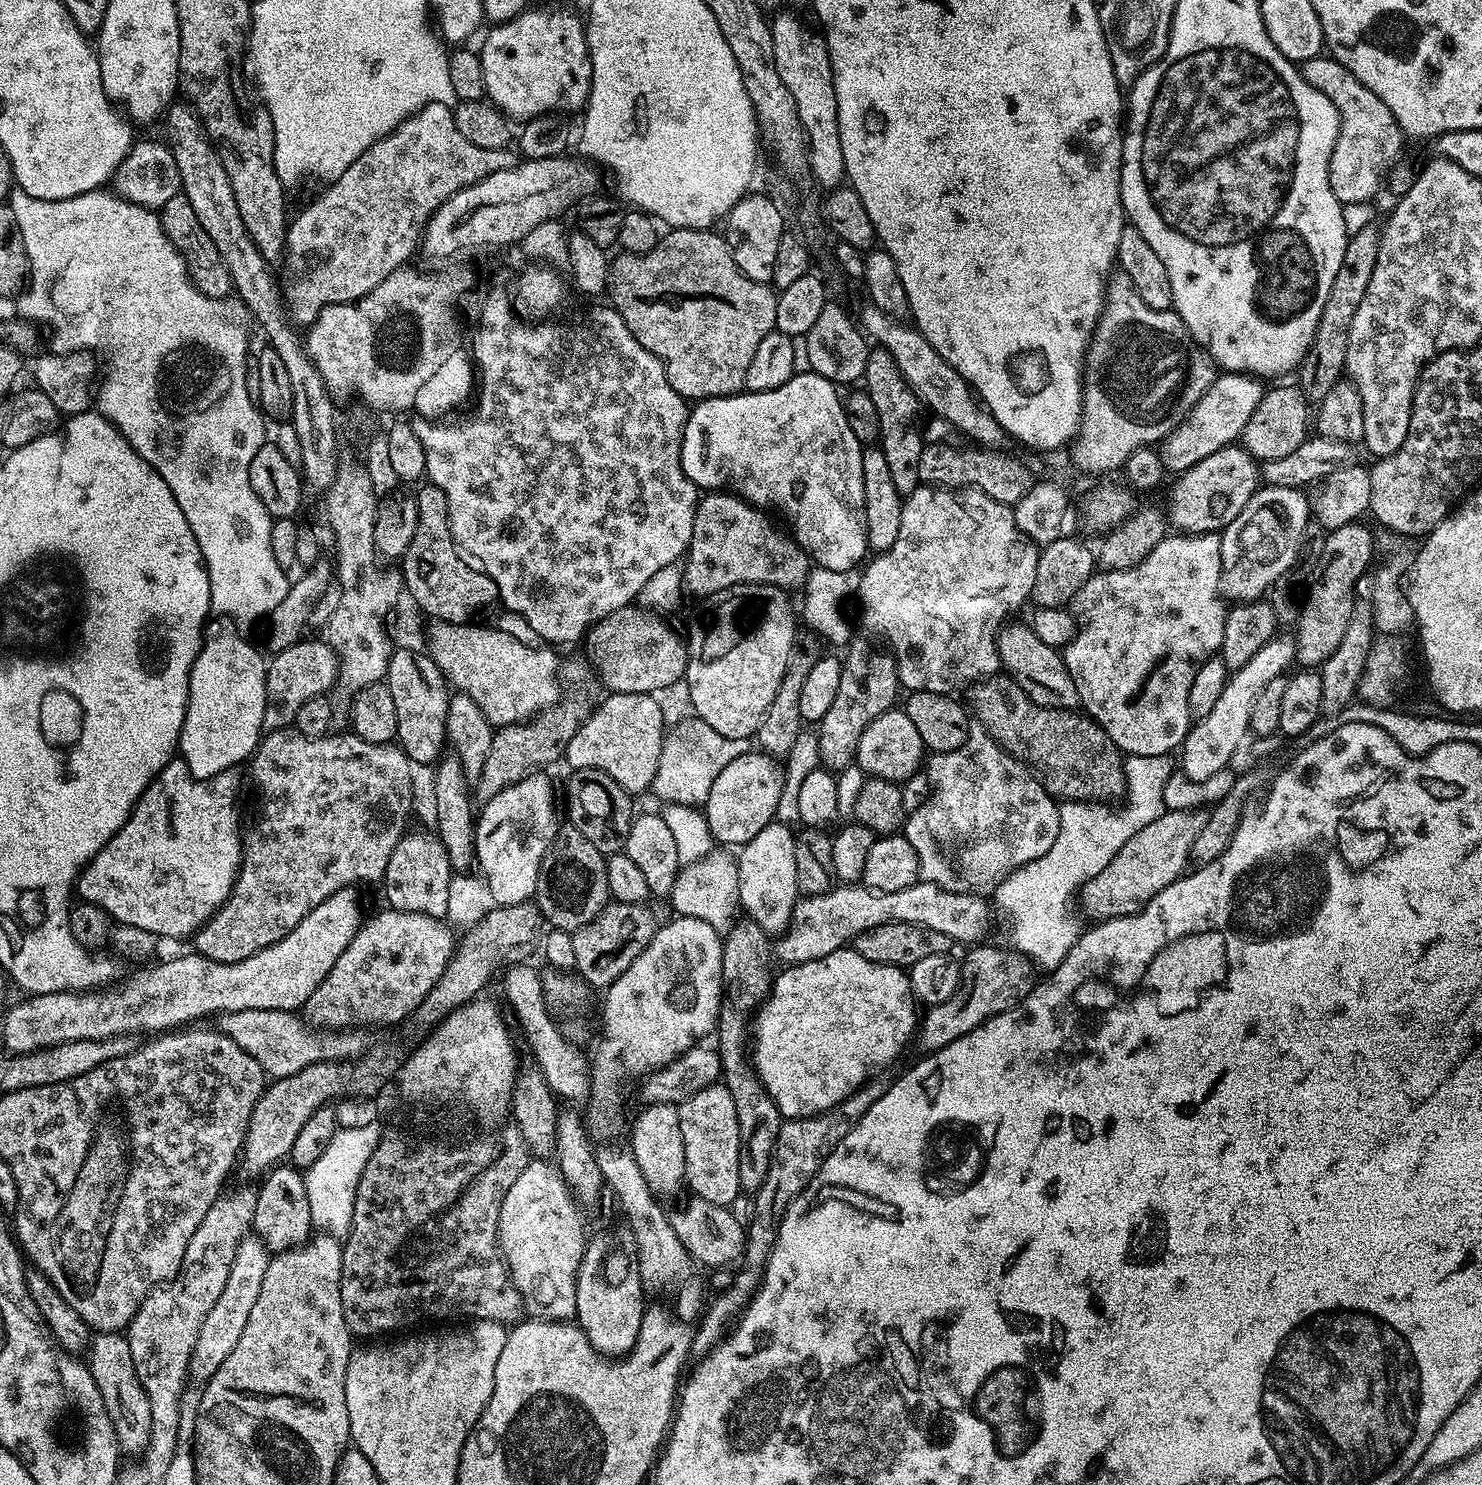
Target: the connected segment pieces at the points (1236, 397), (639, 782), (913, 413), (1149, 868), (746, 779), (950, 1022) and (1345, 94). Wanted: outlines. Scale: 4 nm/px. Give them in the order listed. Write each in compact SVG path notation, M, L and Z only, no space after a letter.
M1225 371L1217 375L1210 390L1198 398L1187 418L1159 445L1158 451L1165 469L1173 474L1182 473L1202 462L1202 458L1210 458L1210 454L1235 445L1243 437L1246 422L1250 422L1250 414L1258 410L1258 402L1265 394L1265 385L1259 383L1261 381L1255 375L1243 372Z
M614 692L605 695L605 700L588 713L584 725L576 731L566 746L563 759L568 760L569 769L593 768L602 770L618 782L628 793L647 793L658 773L659 758L666 733L664 712L655 695L622 694Z
M879 346L873 347L866 358L862 388L870 394L870 399L878 409L880 423L878 447L886 454L892 482L901 497L906 497L922 484L918 474L918 462L922 462L922 450L925 445L925 429L922 422L920 424L921 402L904 380L891 354Z
M1176 808L1173 812L1172 809L1165 810L1154 822L1150 822L1150 826L1142 826L1142 830L1138 830L1138 834L1134 834L1134 838L1130 838L1130 842L1126 842L1122 850L1118 850L1118 854L1109 862L1106 870L1099 872L1084 885L1082 900L1084 896L1084 904L1089 912L1097 916L1095 919L1100 922L1114 920L1117 916L1128 916L1131 912L1139 912L1150 898L1154 898L1159 892L1166 890L1166 886L1170 886L1185 875L1189 867L1187 864L1192 860L1194 842L1198 842L1202 830L1206 830L1208 818L1209 813L1203 812L1200 808Z
M751 750L727 763L722 774L714 781L709 797L702 805L702 811L709 826L713 841L720 846L736 844L742 846L766 830L766 826L776 820L778 798L782 798L784 777L771 755L760 750Z
M980 946L969 947L972 949L962 957L960 984L953 996L940 1005L929 1007L925 1016L923 1013L914 1036L914 1044L921 1048L921 1053L931 1054L950 1046L950 1042L970 1034L970 1030L982 1026L990 1018L1009 1012L1032 992L1034 970L1025 957L1012 950L1006 952L1002 948L976 947Z
M1321 54L1313 60L1303 61L1302 71L1306 82L1314 86L1314 90L1322 90L1340 115L1340 133L1330 158L1330 190L1345 206L1351 204L1364 204L1376 196L1384 175L1396 164L1400 151L1404 148L1406 137L1404 131L1398 126L1394 114L1346 66L1333 60L1331 55Z

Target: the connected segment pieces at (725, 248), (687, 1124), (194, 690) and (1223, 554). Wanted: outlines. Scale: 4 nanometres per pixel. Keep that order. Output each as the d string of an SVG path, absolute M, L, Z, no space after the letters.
M673 228L661 235L658 246L654 246L654 250L650 250L646 254L621 251L619 255L613 255L608 266L606 296L612 299L609 300L611 307L615 308L617 314L622 318L622 322L626 322L626 330L630 330L630 334L634 334L634 338L638 338L638 342L642 342L642 346L646 350L650 350L650 354L654 354L664 363L666 378L670 382L670 386L674 386L677 394L684 397L685 401L699 402L719 396L735 396L745 391L746 370L750 366L750 361L754 359L754 353L758 351L762 338L766 338L766 334L770 334L776 328L777 293L768 284L754 282L754 278L746 278L746 274L742 274L742 270L738 270L738 262L734 262L732 247L728 244L727 239L721 233L719 236L716 230Z
M717 1082L712 1084L706 1090L698 1090L698 1094L686 1098L678 1105L678 1107L680 1109L680 1125L682 1126L682 1146L686 1150L684 1178L687 1187L692 1187L692 1190L690 1190L692 1196L701 1196L706 1202L714 1202L714 1206L727 1208L742 1192L740 1179L738 1178L738 1150L740 1149L740 1143L738 1142L738 1110L734 1110L734 1098L730 1098L730 1090L724 1087L723 1083Z
M219 614L213 615L211 619L205 623L204 634L202 637L203 643L200 646L200 652L196 655L196 661L192 663L192 673L188 679L188 709L184 715L182 722L182 730L180 731L180 746L178 749L179 755L186 762L188 773L195 776L198 780L208 780L212 776L217 776L220 772L227 772L235 769L235 764L240 764L249 759L255 753L257 744L262 739L264 732L264 711L266 710L266 678L268 677L268 670L266 667L266 660L260 657L260 652L251 644L250 641L244 640L244 636L240 633L241 625L233 620L231 616L221 616Z
M1265 485L1256 490L1250 501L1246 502L1242 513L1221 531L1220 572L1217 595L1231 603L1248 603L1261 599L1275 583L1285 577L1290 567L1299 559L1302 547L1302 533L1312 516L1312 506L1306 492L1294 487L1276 487Z

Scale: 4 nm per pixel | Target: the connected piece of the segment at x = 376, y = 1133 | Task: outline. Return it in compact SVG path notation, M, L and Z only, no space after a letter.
M379 1123L353 1128L337 1127L322 1158L318 1158L318 1162L311 1164L303 1173L306 1198L310 1198L310 1218L317 1229L337 1238L347 1237L354 1218L358 1182L362 1178L362 1170L366 1170L366 1162L370 1162L370 1154L374 1154L374 1146L378 1146L381 1131Z

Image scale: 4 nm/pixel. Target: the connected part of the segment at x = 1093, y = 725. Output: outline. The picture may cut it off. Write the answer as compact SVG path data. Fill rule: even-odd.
M1007 674L977 683L971 692L979 723L1010 755L1046 778L1050 795L1061 801L1085 802L1112 802L1108 800L1125 795L1128 787L1125 757L1095 720L1071 708L1033 704Z

